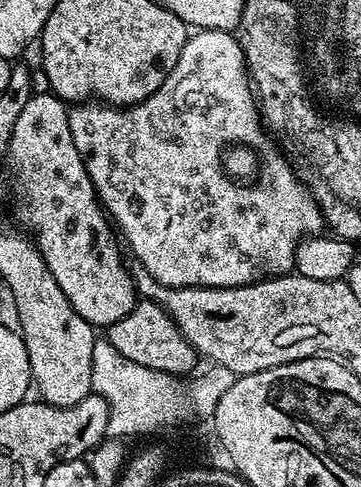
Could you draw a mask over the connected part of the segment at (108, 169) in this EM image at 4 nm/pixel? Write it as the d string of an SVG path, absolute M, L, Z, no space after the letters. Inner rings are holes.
M199 29L191 32L184 43L184 51L180 51L180 59L176 59L176 67L172 67L168 79L164 79L164 83L152 95L148 95L148 99L144 99L138 105L129 106L127 109L105 103L75 104L68 115L68 127L72 127L72 143L84 159L86 170L94 184L94 190L97 191L98 198L107 214L116 224L121 238L124 241L126 239L130 244L130 249L136 257L134 259L142 264L161 285L167 285L173 289L180 287L231 289L241 285L251 285L253 281L260 281L267 277L281 277L295 268L298 245L304 238L323 232L324 218L317 199L310 194L310 188L298 178L293 165L279 152L275 142L271 140L263 126L262 114L259 113L256 104L256 93L252 88L246 68L246 56L233 32L224 29ZM231 145L246 145L260 154L258 185L243 183L241 180L227 176L223 168L223 152L224 147Z

